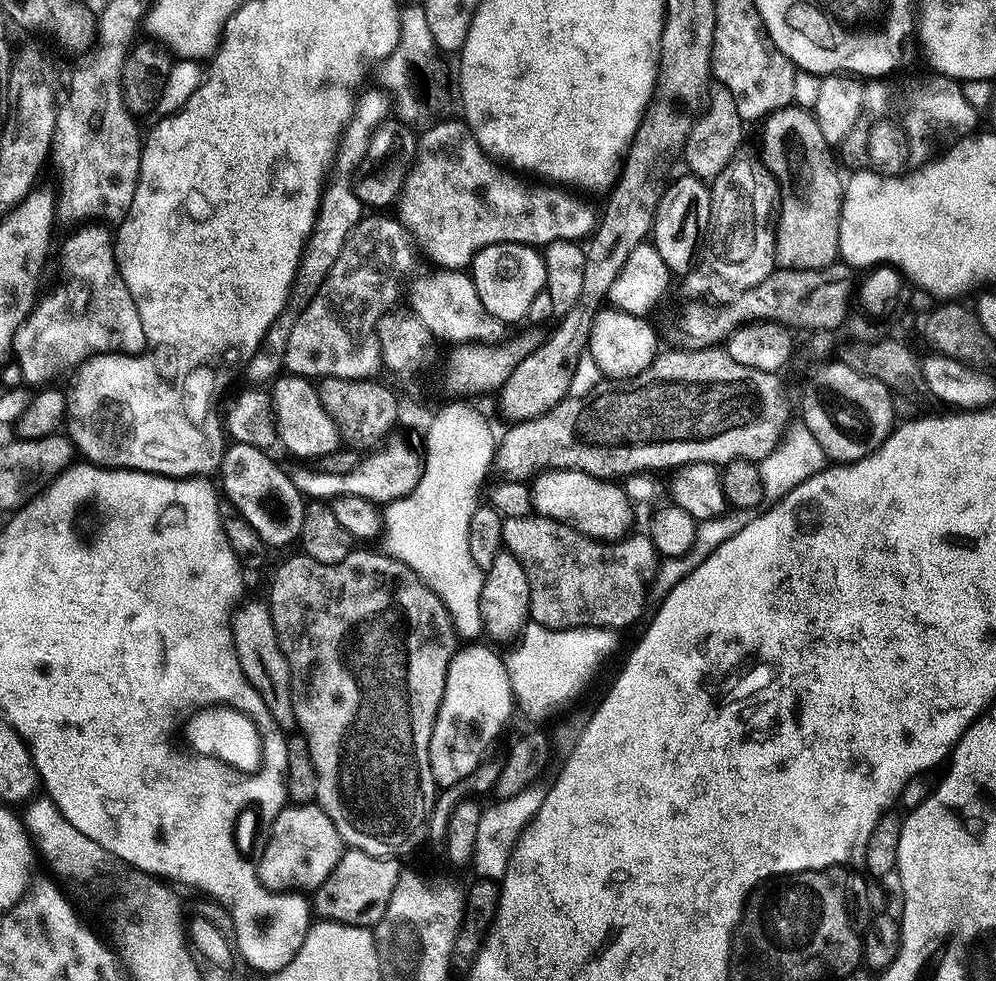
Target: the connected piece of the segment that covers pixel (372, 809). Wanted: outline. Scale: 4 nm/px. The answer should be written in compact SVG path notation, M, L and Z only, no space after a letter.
M353 550L349 556L342 558L342 562L333 564L318 562L303 554L292 556L285 564L277 566L266 603L272 611L272 625L276 631L280 652L290 666L296 728L310 746L310 758L314 758L314 770L318 774L315 803L328 815L330 822L334 822L338 834L348 848L357 848L371 856L404 858L407 852L412 852L420 843L425 843L428 819L432 816L432 807L435 806L438 795L438 786L430 770L430 734L434 730L442 694L446 690L448 667L458 647L456 627L452 624L446 606L440 601L438 594L434 594L434 590L430 590L430 586L426 586L422 578L414 574L414 570L410 570L410 566L398 562L392 556L385 556L380 550Z

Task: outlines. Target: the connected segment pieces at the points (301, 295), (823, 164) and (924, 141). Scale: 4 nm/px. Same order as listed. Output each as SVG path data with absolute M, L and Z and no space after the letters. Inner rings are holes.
M380 88L373 89L363 89L353 101L351 118L345 125L342 135L340 135L333 162L321 189L315 226L308 236L303 256L296 271L296 277L292 283L292 290L288 293L288 306L282 310L282 314L270 326L268 333L264 335L263 350L257 352L246 365L246 371L248 371L249 378L253 380L251 382L253 385L267 385L281 375L281 354L286 350L290 330L294 330L294 322L300 317L306 305L312 301L314 294L318 294L322 282L326 282L326 274L330 274L331 267L338 260L346 238L363 217L364 207L353 192L352 181L359 169L358 164L363 160L368 150L370 136L374 128L387 116L388 112L390 113L390 100L387 93Z
M789 106L771 112L762 127L762 159L778 185L778 215L774 220L777 265L794 270L818 270L837 263L845 181L842 176L840 180L836 169L838 160L833 145L822 138L822 129L807 108Z
M897 75L895 78L872 78L867 81L864 89L864 108L860 111L858 122L838 146L839 159L843 163L845 160L850 166L849 169L882 172L885 176L902 176L923 168L937 155L936 147L940 147L940 150L947 149L977 131L978 110L966 100L961 85L948 76L927 75Z

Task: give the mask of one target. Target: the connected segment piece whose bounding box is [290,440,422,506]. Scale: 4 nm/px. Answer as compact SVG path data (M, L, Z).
M396 440L393 444L385 443L369 451L350 474L322 474L309 468L291 471L294 486L308 498L331 498L333 496L357 496L371 500L377 506L389 504L391 500L401 500L416 489L422 471L422 456L408 444Z

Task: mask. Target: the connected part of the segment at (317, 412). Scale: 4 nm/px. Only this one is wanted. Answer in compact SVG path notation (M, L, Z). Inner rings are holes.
M284 374L271 385L272 410L275 412L276 430L279 434L279 443L286 451L296 456L305 456L308 462L315 461L321 456L330 454L335 448L341 447L342 441L330 414L326 414L326 406L322 406L322 398L318 398L316 384L309 377Z

